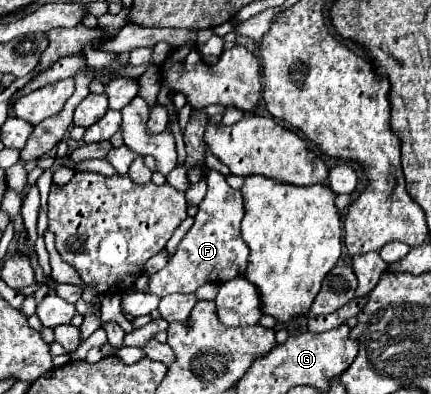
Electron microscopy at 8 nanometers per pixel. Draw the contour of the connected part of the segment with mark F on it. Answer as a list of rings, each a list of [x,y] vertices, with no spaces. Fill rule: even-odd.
[[[209,171],[207,193],[199,203],[199,213],[193,227],[179,243],[179,249],[171,257],[171,261],[161,271],[149,277],[147,293],[155,293],[159,297],[171,293],[193,293],[203,283],[223,283],[243,275],[249,257],[249,247],[241,241],[239,235],[239,225],[245,215],[243,209],[245,207],[241,191],[231,189],[219,171]]]

